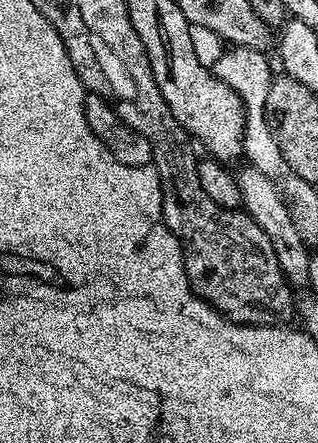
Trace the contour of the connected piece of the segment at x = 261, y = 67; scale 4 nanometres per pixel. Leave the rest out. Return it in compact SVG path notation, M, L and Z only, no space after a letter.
M192 26L189 37L193 40L193 52L197 55L197 60L201 60L203 66L213 68L215 77L221 79L243 102L243 110L247 114L250 153L252 150L255 154L278 155L279 149L267 116L267 101L273 77L271 66L267 63L268 55L264 51L254 50L248 46L227 48L223 54L225 49L223 38L217 36L217 32L209 32L209 28Z

